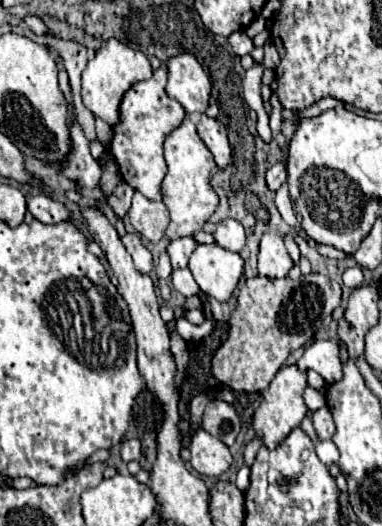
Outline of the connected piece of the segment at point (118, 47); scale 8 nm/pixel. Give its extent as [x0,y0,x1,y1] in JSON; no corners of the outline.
[82,40,152,126]

